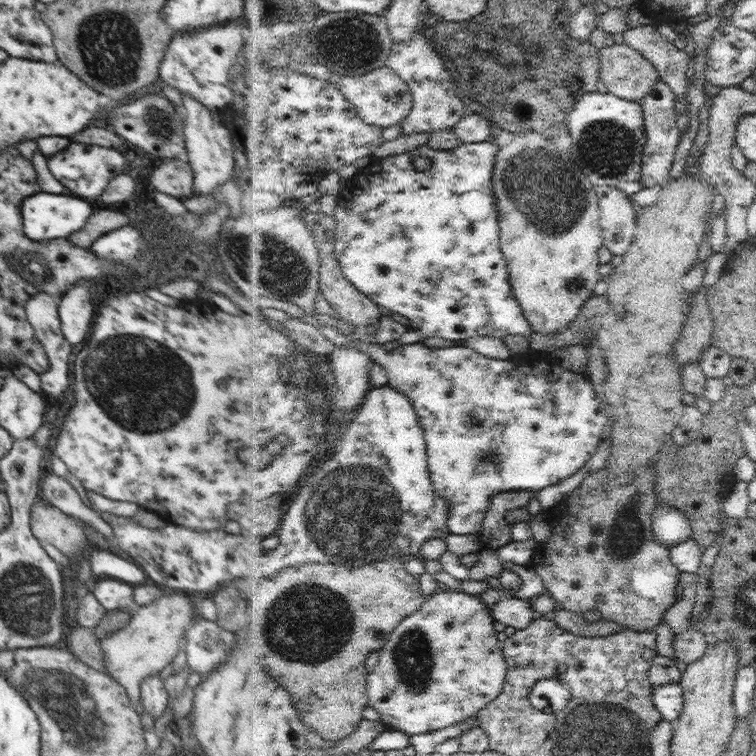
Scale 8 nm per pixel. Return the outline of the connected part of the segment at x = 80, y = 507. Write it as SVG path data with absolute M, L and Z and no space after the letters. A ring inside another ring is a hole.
M50 474L50 476L46 476L46 479L42 480L39 488L39 497L48 501L52 506L59 508L61 512L80 519L103 534L107 539L115 537L110 525L104 521L98 512L82 502L78 492L65 478Z

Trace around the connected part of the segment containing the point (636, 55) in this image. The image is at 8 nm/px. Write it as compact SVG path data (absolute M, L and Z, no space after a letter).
M628 43L601 50L603 82L610 92L626 100L643 102L661 80L657 66Z

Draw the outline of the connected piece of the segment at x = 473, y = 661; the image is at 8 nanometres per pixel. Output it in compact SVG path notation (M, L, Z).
M454 590L454 592L435 592L427 602L414 615L408 616L403 623L400 624L398 630L394 632L391 639L387 642L387 646L381 652L380 660L369 673L369 692L371 697L371 706L378 712L388 726L407 732L410 737L416 734L426 734L426 732L434 732L434 730L442 730L461 722L468 722L471 718L479 716L489 704L492 704L500 695L503 694L507 684L507 676L509 671L507 655L503 649L503 643L498 640L498 630L494 626L497 620L493 611L488 608L488 604L481 598L476 598L464 591Z

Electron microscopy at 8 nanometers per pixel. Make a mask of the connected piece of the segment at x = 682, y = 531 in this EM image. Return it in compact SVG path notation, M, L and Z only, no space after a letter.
M662 501L656 507L654 529L657 539L673 549L692 538L692 522L677 506Z

